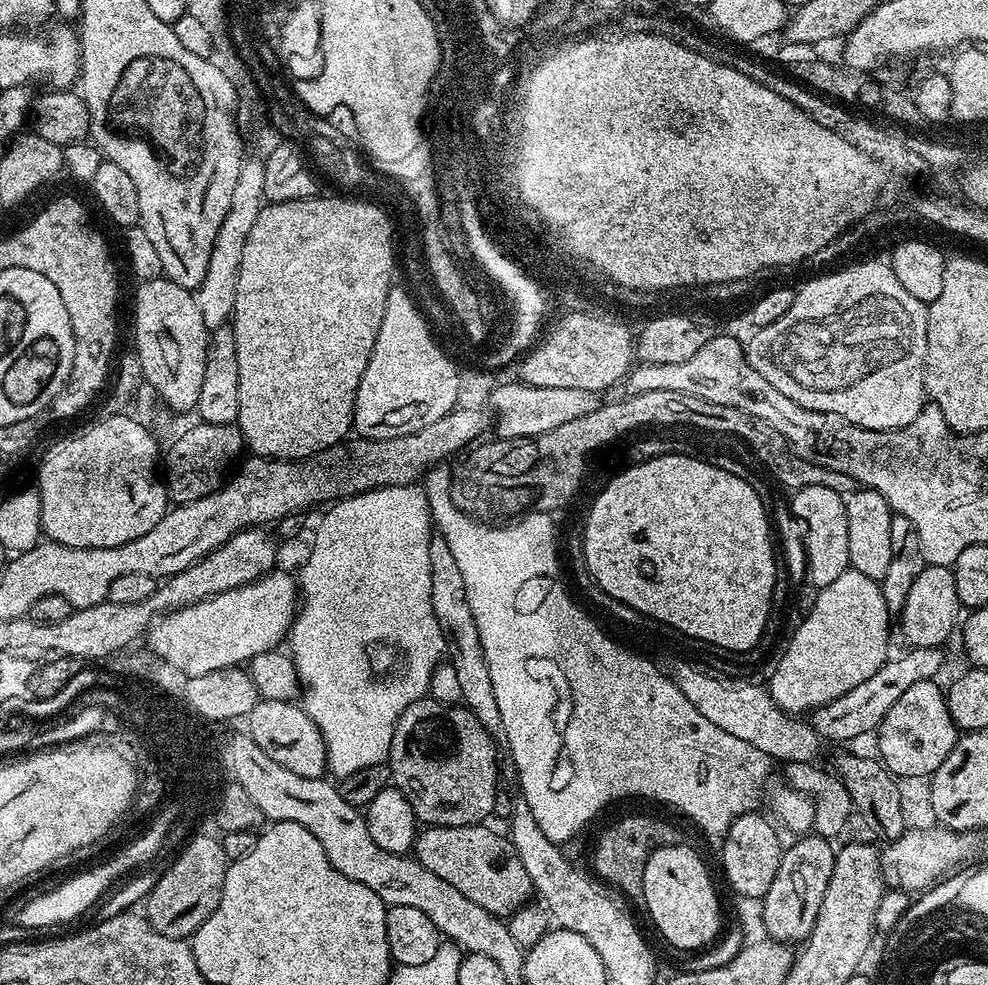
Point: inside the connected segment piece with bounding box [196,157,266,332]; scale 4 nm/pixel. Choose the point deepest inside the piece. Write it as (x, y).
(216, 295)

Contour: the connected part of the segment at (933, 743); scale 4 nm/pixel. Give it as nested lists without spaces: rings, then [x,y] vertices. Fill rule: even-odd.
[[[935,679],[914,682],[880,723],[874,739],[880,747],[879,759],[885,768],[897,778],[904,776],[931,777],[933,772],[946,762],[950,750],[954,750],[958,739],[958,729],[948,709],[948,698],[943,687],[936,685]]]

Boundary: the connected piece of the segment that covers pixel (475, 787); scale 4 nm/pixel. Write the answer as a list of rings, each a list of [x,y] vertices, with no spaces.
[[[431,698],[415,700],[406,706],[394,726],[394,738],[386,757],[388,769],[392,771],[391,783],[408,799],[421,825],[449,828],[483,824],[493,815],[498,801],[496,783],[500,780],[500,764],[492,744],[495,744],[494,738],[470,709]]]

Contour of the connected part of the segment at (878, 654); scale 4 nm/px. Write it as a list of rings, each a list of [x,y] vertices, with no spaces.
[[[849,570],[838,574],[830,586],[819,589],[815,595],[808,617],[797,626],[788,649],[772,672],[772,681],[766,684],[773,702],[789,714],[807,713],[846,694],[846,690],[854,690],[858,682],[866,682],[890,656],[890,613],[877,581]]]

